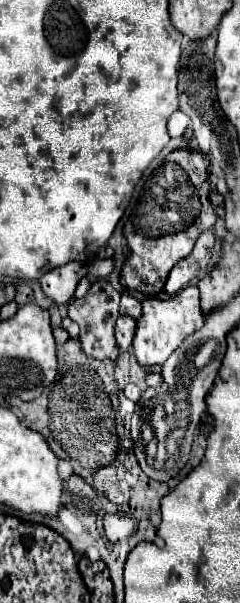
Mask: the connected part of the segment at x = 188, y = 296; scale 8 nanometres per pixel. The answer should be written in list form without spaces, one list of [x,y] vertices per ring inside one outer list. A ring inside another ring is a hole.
[[[194,284],[186,286],[176,296],[170,296],[166,300],[158,300],[158,298],[142,300],[142,318],[138,320],[138,330],[136,330],[134,342],[132,342],[138,364],[146,370],[162,368],[162,364],[184,342],[184,338],[190,336],[192,332],[200,330],[202,324],[204,324],[204,316],[200,310],[198,288]]]

